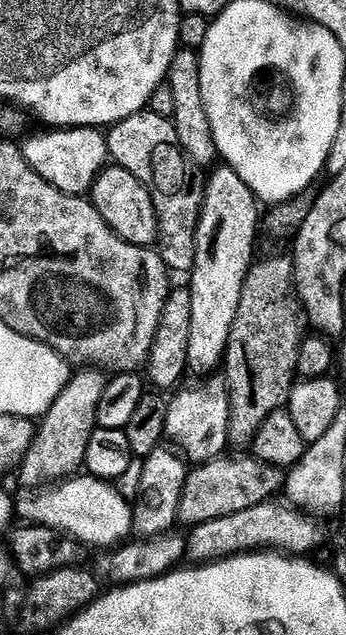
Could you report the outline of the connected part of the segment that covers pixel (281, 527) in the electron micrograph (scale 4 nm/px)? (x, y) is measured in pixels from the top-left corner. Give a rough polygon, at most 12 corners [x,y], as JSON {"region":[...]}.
{"region":[[271,499],[193,526],[186,557],[310,555],[319,518]]}

